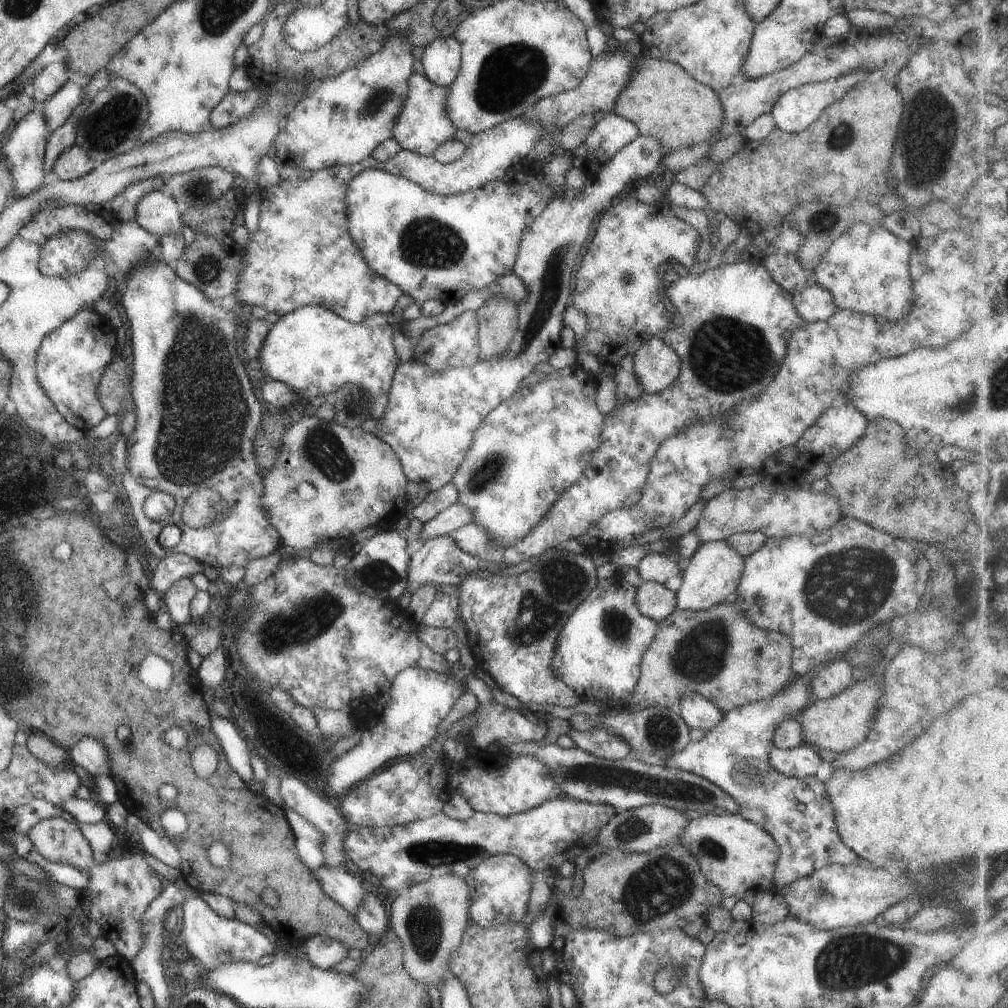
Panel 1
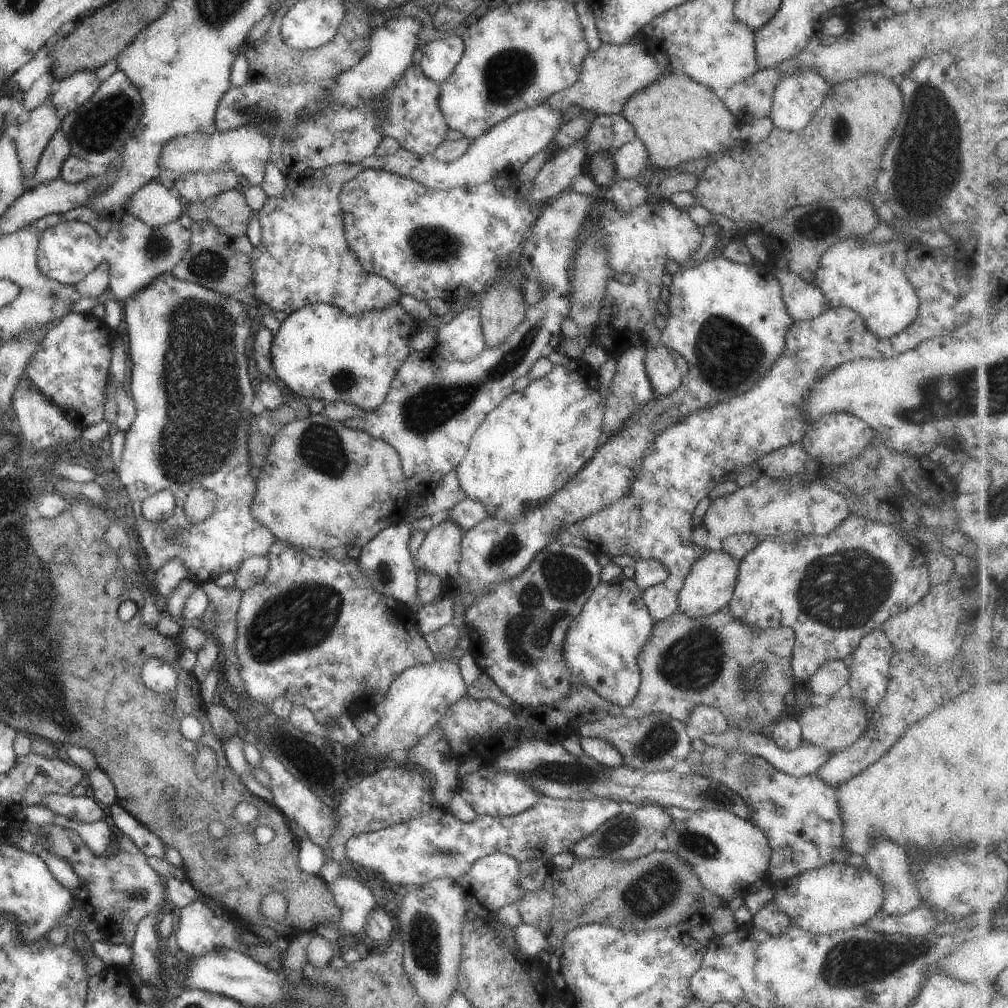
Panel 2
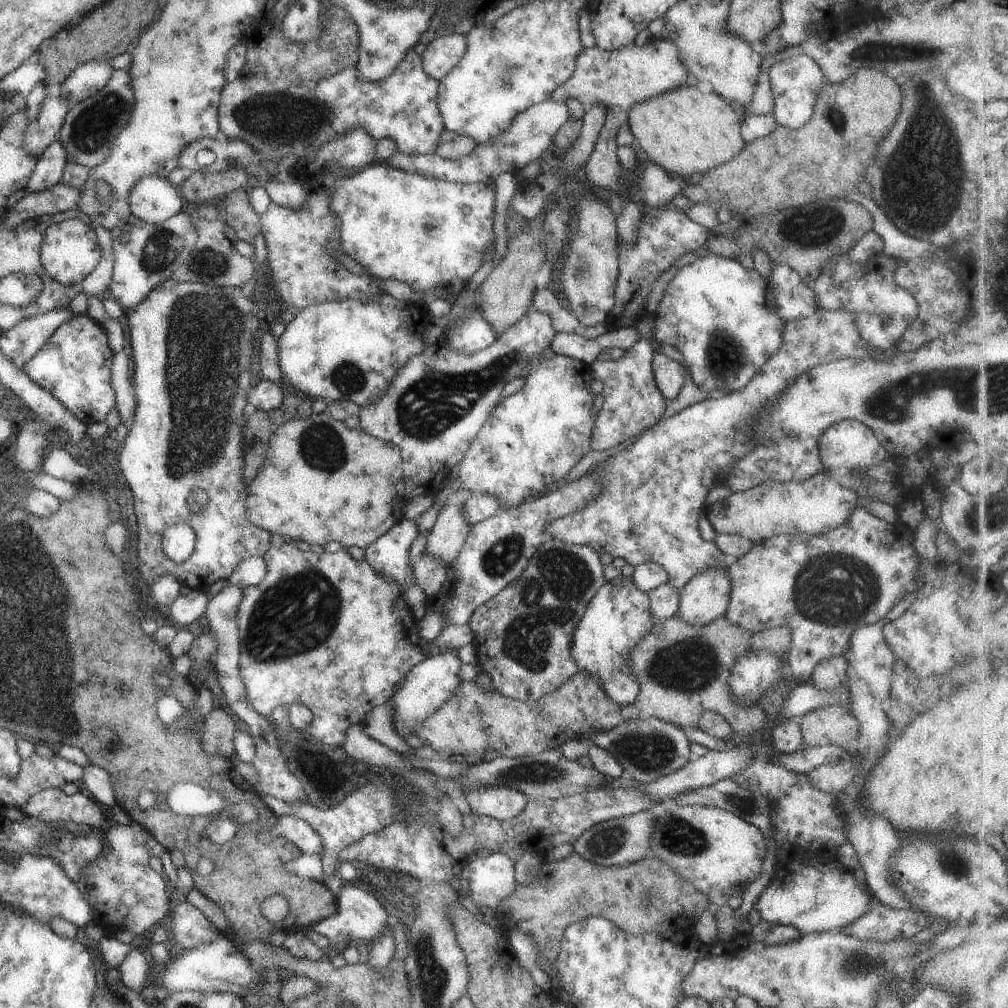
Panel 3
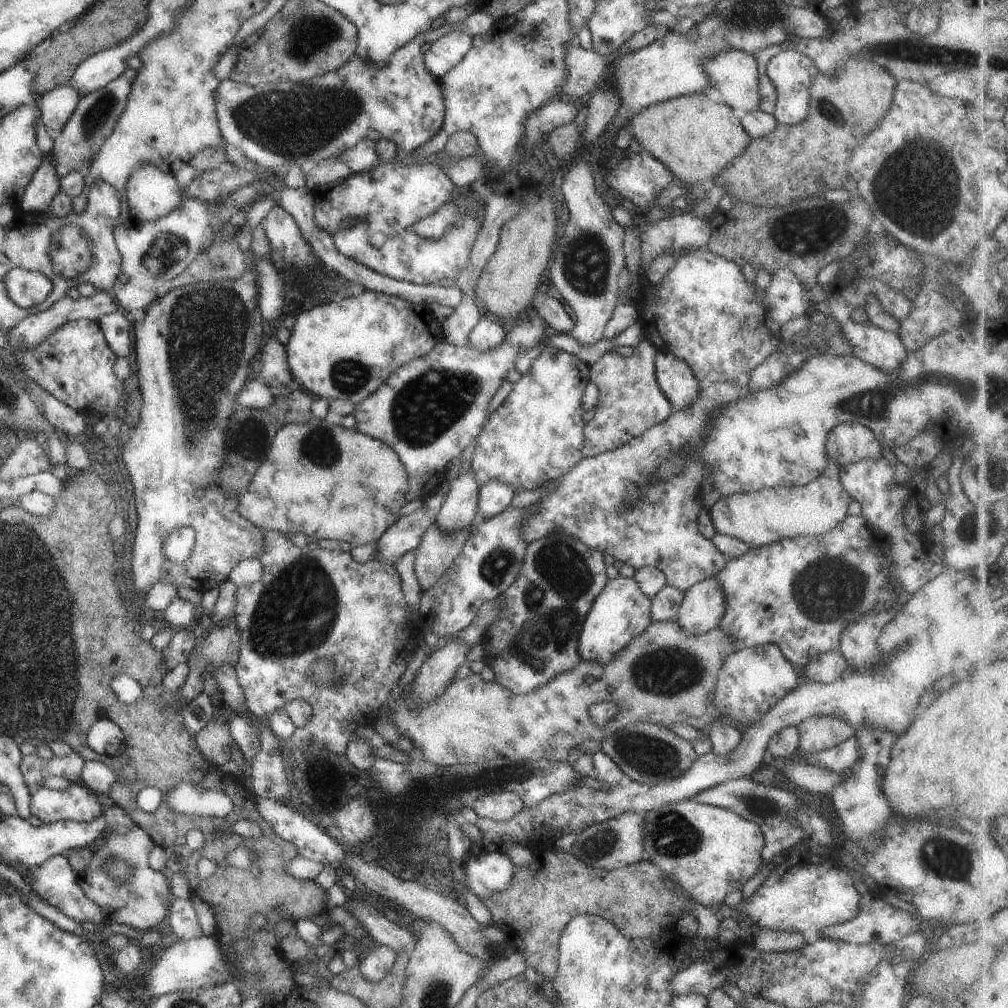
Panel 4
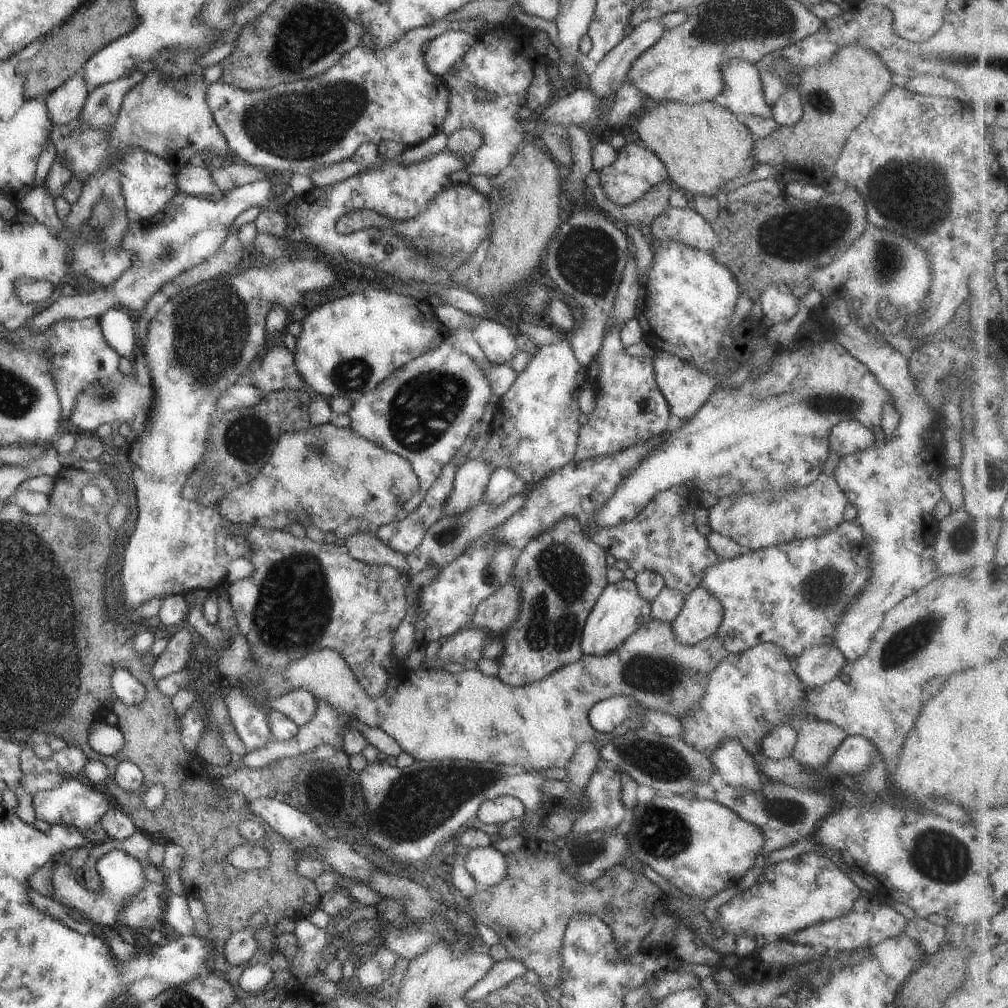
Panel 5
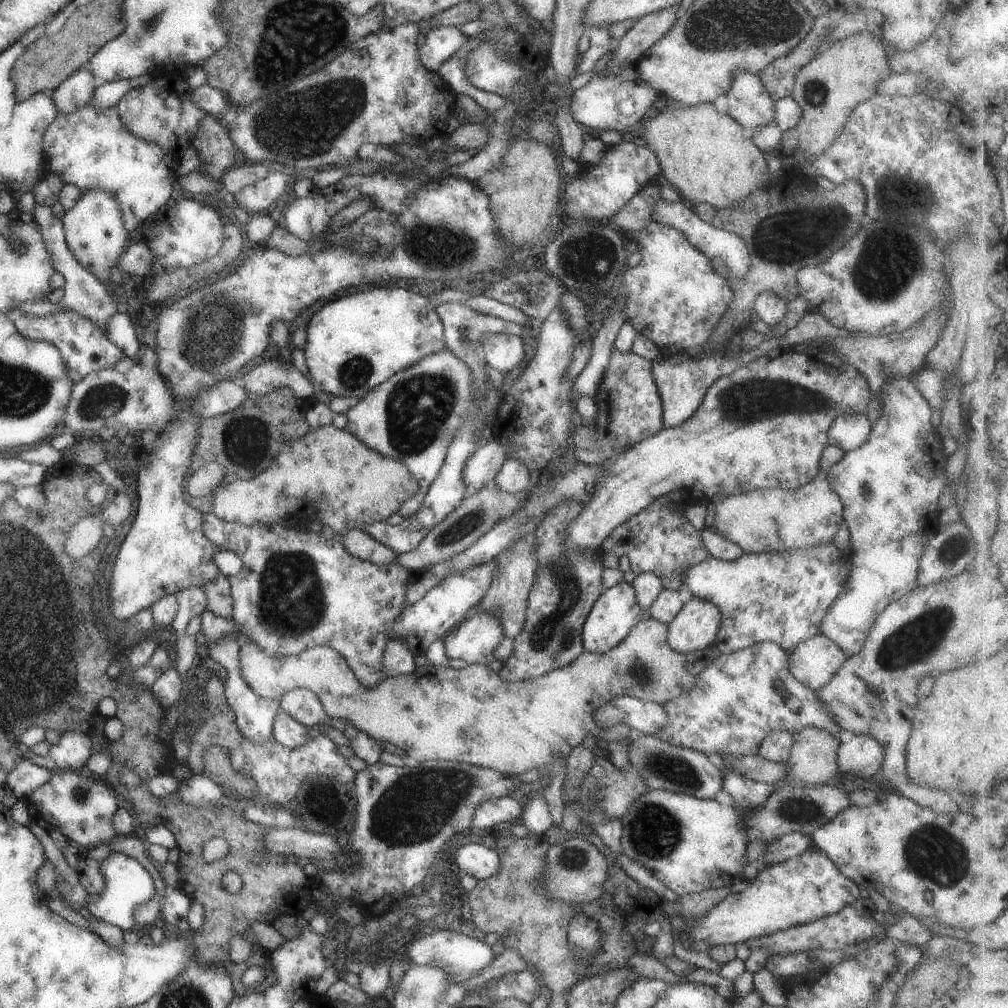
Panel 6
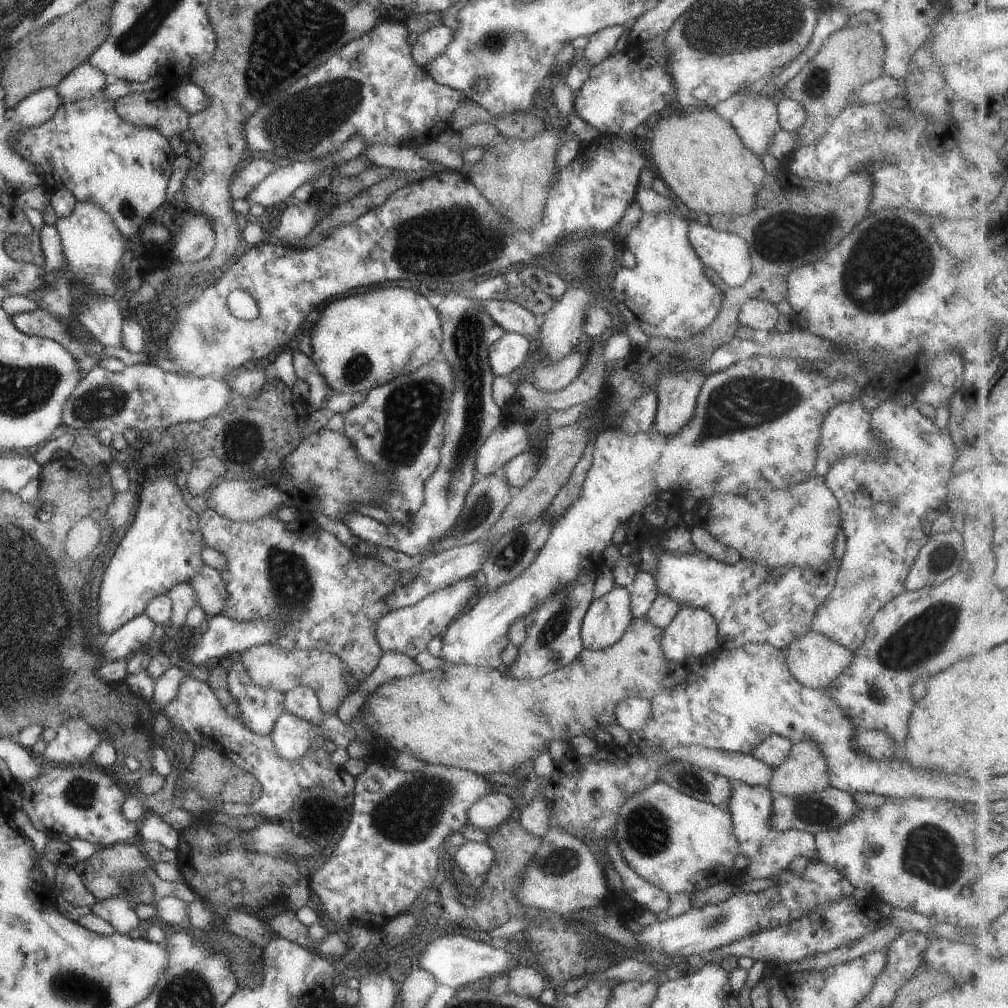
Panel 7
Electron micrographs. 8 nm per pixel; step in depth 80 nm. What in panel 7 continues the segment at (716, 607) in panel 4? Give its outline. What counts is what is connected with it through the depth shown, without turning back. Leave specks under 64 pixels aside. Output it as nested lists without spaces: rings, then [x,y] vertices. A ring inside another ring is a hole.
[[[682,606],[662,629],[660,649],[668,661],[690,667],[717,644],[715,619],[706,610]]]

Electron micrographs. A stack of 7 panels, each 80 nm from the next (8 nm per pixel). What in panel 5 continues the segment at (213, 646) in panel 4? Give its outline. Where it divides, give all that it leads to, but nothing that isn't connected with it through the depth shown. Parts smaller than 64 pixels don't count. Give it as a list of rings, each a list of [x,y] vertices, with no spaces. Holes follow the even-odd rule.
[[[227,584],[217,586],[213,591],[216,592],[218,596],[218,615],[216,618],[216,623],[214,624],[217,628],[221,630],[225,629],[226,626],[229,626],[228,632],[228,641],[227,644],[218,650],[218,653],[211,654],[211,660],[214,660],[216,670],[219,670],[221,676],[235,676],[239,678],[241,675],[247,675],[251,677],[257,684],[258,687],[266,695],[276,695],[281,691],[287,692],[291,689],[305,689],[312,693],[315,698],[323,699],[327,702],[328,705],[335,707],[340,713],[345,713],[350,716],[350,718],[355,718],[355,720],[360,720],[363,724],[367,726],[375,726],[379,730],[383,730],[385,734],[388,734],[397,742],[400,746],[402,752],[407,752],[410,754],[413,759],[418,761],[467,761],[472,763],[485,762],[489,761],[495,764],[506,764],[506,765],[519,765],[525,767],[526,769],[546,769],[546,768],[563,768],[569,757],[572,755],[572,752],[577,748],[578,744],[586,742],[599,742],[599,744],[604,745],[609,739],[615,738],[616,736],[622,735],[627,729],[634,729],[635,727],[642,726],[642,716],[633,715],[632,717],[625,717],[617,726],[609,729],[607,733],[600,733],[598,730],[593,729],[588,724],[588,710],[601,699],[606,699],[609,697],[614,697],[615,695],[621,695],[622,697],[631,697],[642,709],[651,709],[652,711],[659,711],[669,716],[674,716],[676,719],[679,718],[688,711],[696,708],[696,702],[706,694],[706,684],[707,684],[707,675],[711,672],[712,668],[715,668],[715,665],[725,656],[728,652],[723,648],[719,638],[714,634],[704,638],[698,643],[692,644],[691,646],[682,645],[680,642],[675,640],[672,628],[670,623],[659,622],[655,619],[649,619],[646,623],[641,625],[633,634],[630,634],[615,650],[612,650],[610,653],[597,656],[597,655],[581,655],[578,661],[572,662],[571,664],[565,665],[560,669],[557,669],[555,672],[548,674],[546,677],[543,677],[541,680],[533,681],[532,683],[523,685],[522,687],[510,687],[509,685],[503,684],[496,676],[484,676],[481,674],[477,668],[474,669],[463,669],[459,673],[451,673],[445,669],[439,668],[427,668],[419,667],[416,670],[406,669],[403,665],[399,666],[393,677],[387,681],[386,689],[376,695],[375,697],[369,698],[364,692],[363,689],[356,683],[356,678],[353,676],[349,667],[344,663],[343,658],[340,657],[340,654],[337,654],[334,650],[331,649],[319,649],[308,652],[305,656],[294,660],[292,663],[289,663],[285,669],[274,675],[265,673],[264,671],[259,671],[256,668],[256,662],[252,660],[248,650],[250,646],[247,646],[247,641],[245,637],[233,626],[234,618],[233,611],[228,599],[226,592]]]

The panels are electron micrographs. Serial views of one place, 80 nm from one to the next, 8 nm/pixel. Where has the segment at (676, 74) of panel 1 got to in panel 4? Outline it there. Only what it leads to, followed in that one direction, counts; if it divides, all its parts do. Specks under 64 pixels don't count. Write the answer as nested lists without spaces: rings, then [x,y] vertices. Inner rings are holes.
[[[691,93],[647,105],[634,114],[627,123],[633,135],[634,147],[649,153],[665,166],[681,186],[689,187],[695,182],[706,185],[709,180],[714,180],[719,171],[725,169],[746,149],[750,138],[741,128],[739,120],[732,114],[731,107],[711,101],[705,93]]]

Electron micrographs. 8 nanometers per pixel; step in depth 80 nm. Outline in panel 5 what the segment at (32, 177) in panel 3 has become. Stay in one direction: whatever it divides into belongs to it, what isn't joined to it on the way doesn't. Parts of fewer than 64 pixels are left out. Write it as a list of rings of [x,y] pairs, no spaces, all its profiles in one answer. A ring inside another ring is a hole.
[[[43,184],[31,187],[29,192],[17,203],[17,207],[42,225],[48,226],[52,233],[58,235],[62,224],[54,209],[54,198],[46,191]]]

